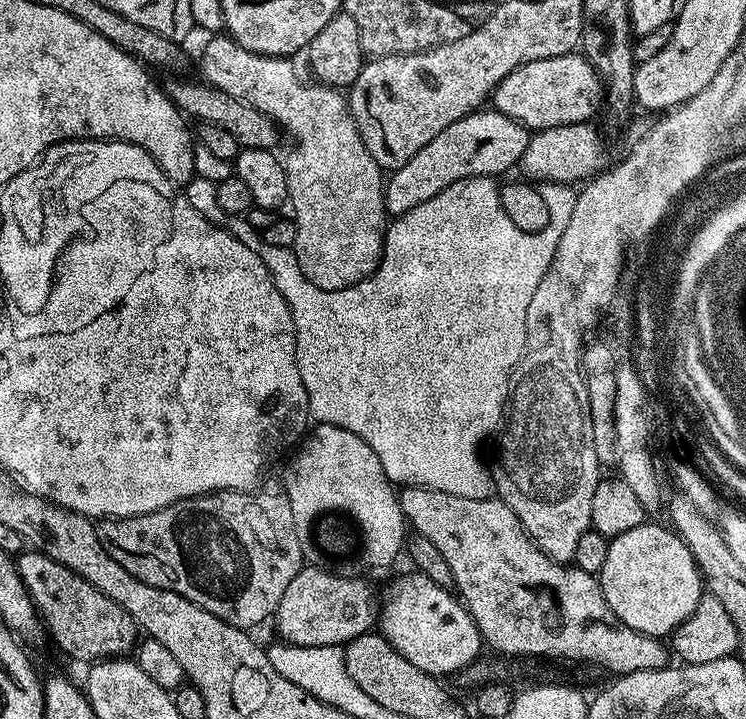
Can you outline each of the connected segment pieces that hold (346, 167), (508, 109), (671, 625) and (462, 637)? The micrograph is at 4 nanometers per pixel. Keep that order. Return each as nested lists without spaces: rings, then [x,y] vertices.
[[[216,34],[211,37],[212,40],[204,48],[204,53],[200,56],[200,72],[203,83],[210,84],[212,87],[222,90],[226,94],[230,94],[234,98],[238,98],[244,104],[249,104],[254,110],[258,110],[262,114],[275,120],[281,133],[285,137],[292,139],[292,149],[288,152],[288,157],[283,157],[282,163],[284,173],[286,174],[286,186],[288,187],[287,203],[292,204],[290,216],[297,226],[297,238],[291,246],[298,258],[298,266],[302,266],[302,274],[306,274],[306,278],[310,278],[310,282],[314,282],[314,286],[318,286],[322,290],[342,290],[346,286],[354,286],[358,282],[362,282],[368,278],[371,272],[380,265],[380,257],[384,250],[384,233],[386,231],[386,213],[384,210],[384,185],[386,183],[385,173],[378,166],[378,162],[374,162],[374,158],[370,158],[370,152],[366,150],[366,146],[362,142],[362,138],[356,129],[356,123],[352,118],[352,111],[348,109],[348,101],[343,91],[329,88],[328,85],[319,82],[311,82],[300,80],[300,76],[296,73],[296,68],[288,58],[278,56],[263,56],[262,54],[254,54],[250,50],[246,50],[242,46],[238,46],[236,41],[227,34]]]
[[[569,54],[558,58],[542,58],[538,62],[526,62],[518,66],[490,93],[493,109],[510,118],[533,133],[554,126],[589,123],[604,100],[604,85],[589,60],[580,54]]]
[[[651,522],[634,526],[634,530],[626,530],[626,534],[618,534],[609,539],[606,562],[602,565],[598,579],[602,594],[618,619],[644,635],[657,638],[671,637],[677,628],[683,626],[692,617],[700,597],[706,592],[696,560],[684,545],[682,537],[676,535],[671,527],[663,528]]]
[[[411,575],[399,582],[394,596],[387,602],[386,608],[381,609],[379,635],[387,638],[388,644],[398,650],[402,658],[414,662],[418,670],[426,670],[426,674],[437,678],[455,677],[457,672],[477,663],[479,656],[476,655],[482,649],[480,628],[449,589],[425,576]]]

